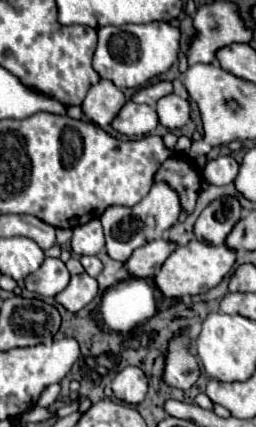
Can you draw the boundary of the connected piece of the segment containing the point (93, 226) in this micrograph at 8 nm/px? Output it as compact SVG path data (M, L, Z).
M98 218L74 228L74 236L72 236L74 254L78 254L78 256L98 254L100 248L104 248L104 234L102 234L102 226L100 226Z

